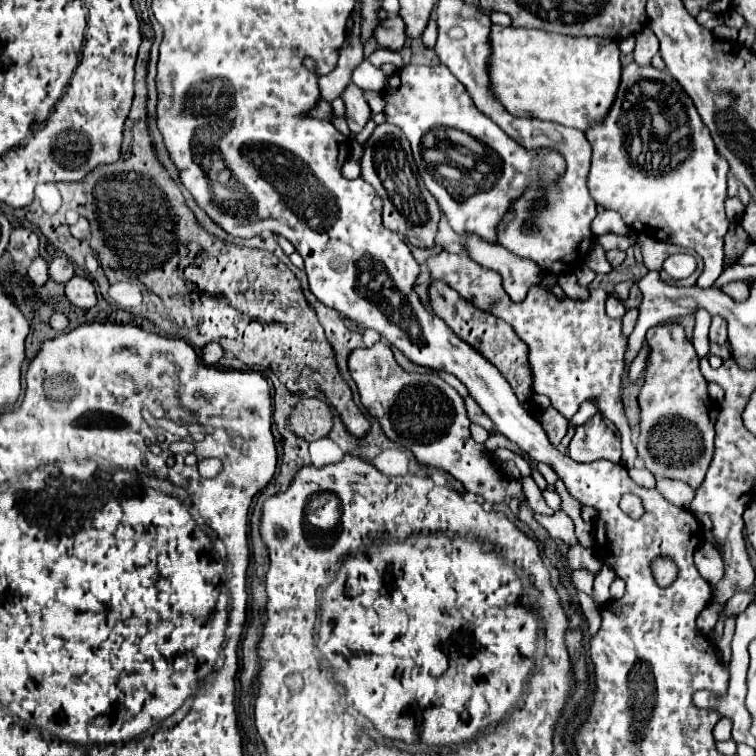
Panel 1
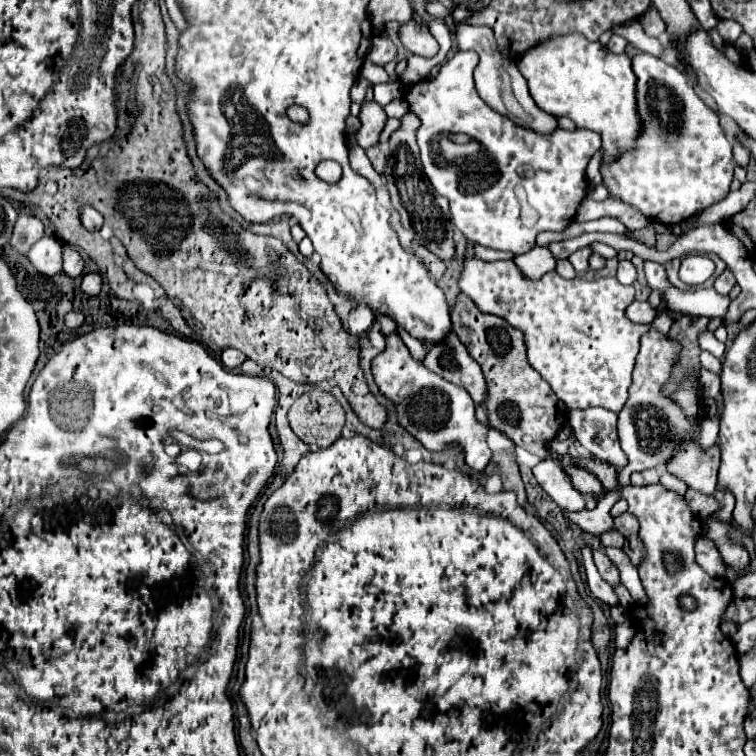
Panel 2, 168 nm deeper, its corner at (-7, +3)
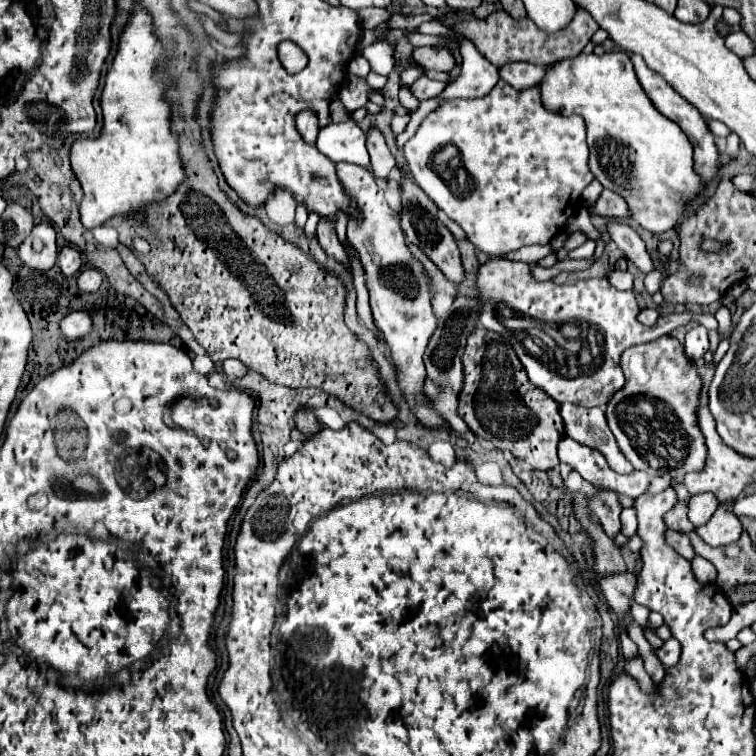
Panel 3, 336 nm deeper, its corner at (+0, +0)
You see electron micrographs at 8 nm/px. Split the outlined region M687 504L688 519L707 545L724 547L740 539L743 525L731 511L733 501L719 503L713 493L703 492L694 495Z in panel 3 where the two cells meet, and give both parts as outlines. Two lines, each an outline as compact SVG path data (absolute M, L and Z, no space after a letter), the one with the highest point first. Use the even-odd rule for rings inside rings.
M703 492L694 495L687 504L689 507L688 519L697 528L711 520L719 501L716 500L716 496L713 493Z
M733 501L719 503L711 520L695 529L707 545L724 547L740 539L743 525L739 516L731 511Z

